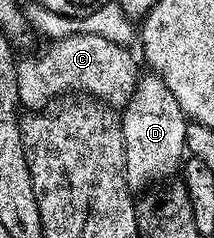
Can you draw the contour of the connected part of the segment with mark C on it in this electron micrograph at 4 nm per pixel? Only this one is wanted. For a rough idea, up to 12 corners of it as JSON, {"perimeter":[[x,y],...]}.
{"perimeter":[[57,38],[16,64],[25,111],[63,90],[122,108],[136,91],[131,49]]}

